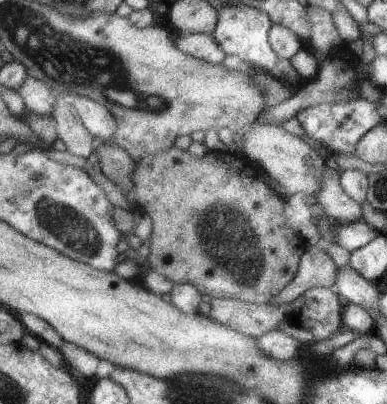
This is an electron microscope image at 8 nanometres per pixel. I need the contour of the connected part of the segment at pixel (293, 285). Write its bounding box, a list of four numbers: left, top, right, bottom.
[272,245,337,303]

